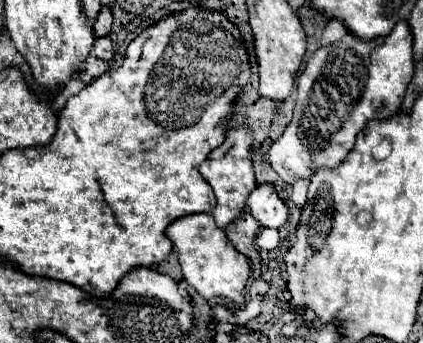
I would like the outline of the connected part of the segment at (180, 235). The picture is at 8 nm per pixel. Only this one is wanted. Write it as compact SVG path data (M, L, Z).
M194 213L182 219L176 219L168 229L166 237L174 243L178 251L178 261L184 273L184 281L196 289L204 299L212 297L228 297L236 303L244 301L244 287L250 279L250 263L248 259L234 249L224 229L214 223L210 213Z

